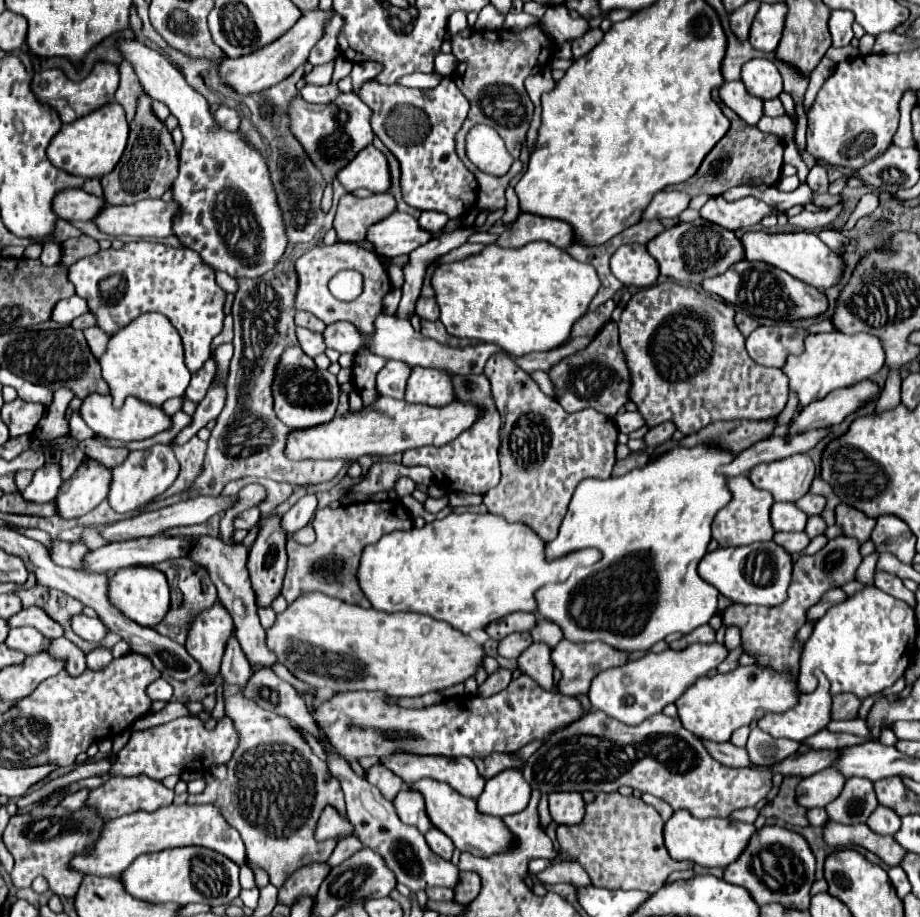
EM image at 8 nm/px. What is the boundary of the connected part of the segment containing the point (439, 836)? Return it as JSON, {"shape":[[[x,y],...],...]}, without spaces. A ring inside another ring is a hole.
{"shape":[[[432,827],[432,829],[426,833],[426,843],[430,845],[430,849],[432,849],[436,855],[444,857],[446,861],[452,859],[454,843],[452,843],[452,841],[442,833],[442,831],[438,831],[436,827]]]}

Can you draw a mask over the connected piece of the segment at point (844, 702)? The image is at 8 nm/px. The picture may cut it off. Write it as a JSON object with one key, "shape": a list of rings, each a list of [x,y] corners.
{"shape":[[[844,693],[844,695],[836,695],[832,699],[832,713],[830,717],[834,721],[842,721],[842,719],[854,719],[856,713],[858,713],[858,707],[860,707],[860,699],[850,695],[850,693]]]}

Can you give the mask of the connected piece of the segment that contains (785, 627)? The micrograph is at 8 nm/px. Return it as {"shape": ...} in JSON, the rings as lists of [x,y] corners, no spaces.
{"shape":[[[836,537],[830,539],[826,547],[822,547],[816,555],[802,555],[794,563],[792,585],[788,587],[788,599],[778,607],[756,607],[742,609],[740,603],[732,603],[722,613],[724,627],[738,627],[742,635],[742,649],[750,657],[756,659],[754,665],[770,667],[778,673],[792,673],[794,677],[800,671],[800,649],[804,643],[798,643],[796,633],[806,623],[808,609],[820,601],[820,597],[834,587],[842,587],[848,581],[856,579],[856,569],[862,563],[860,543],[852,537]]]}

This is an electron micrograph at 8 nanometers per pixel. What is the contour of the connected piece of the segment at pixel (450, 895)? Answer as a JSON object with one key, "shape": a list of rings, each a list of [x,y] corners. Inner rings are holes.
{"shape":[[[432,887],[426,891],[428,899],[434,899],[434,901],[440,901],[440,899],[446,899],[446,901],[454,901],[454,889],[448,889],[448,887]]]}

